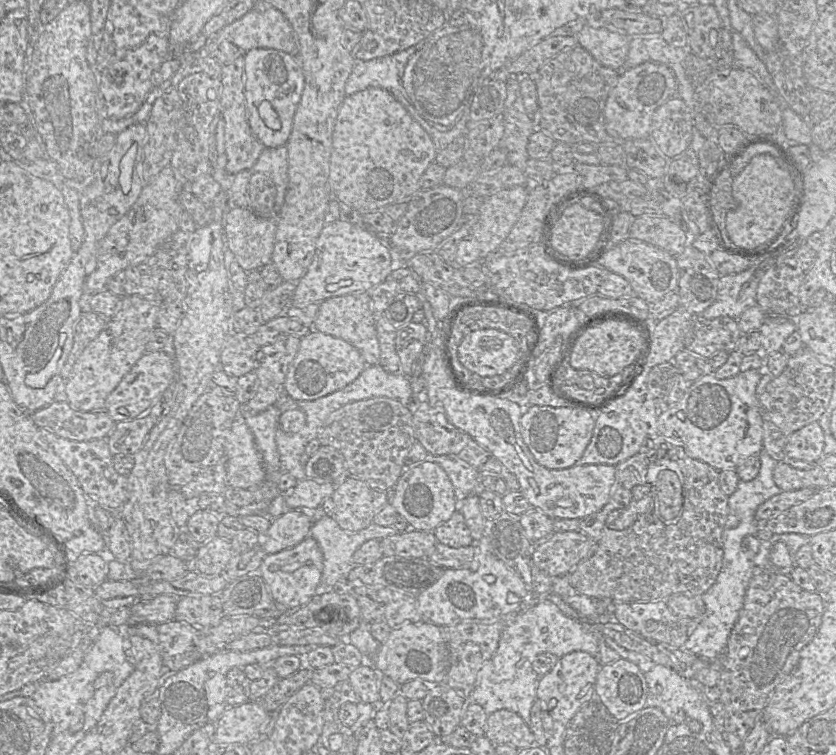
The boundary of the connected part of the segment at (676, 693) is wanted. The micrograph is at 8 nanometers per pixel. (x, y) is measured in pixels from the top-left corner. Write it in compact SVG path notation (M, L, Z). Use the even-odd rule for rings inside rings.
M605 637L605 641L608 646L614 649L621 656L621 658L627 659L633 662L634 664L636 664L639 667L639 669L642 671L642 673L644 674L644 677L646 679L647 686L648 686L648 692L647 692L647 697L645 702L646 707L659 708L664 713L664 715L671 721L670 726L673 725L672 724L673 716L679 710L683 710L686 715L685 718L692 719L692 720L696 720L695 717L697 718L697 720L700 718L701 721L703 722L706 732L712 733L713 737L715 738L720 738L720 732L715 727L713 717L710 713L709 704L703 699L701 692L695 687L693 687L681 674L679 674L675 670L668 668L664 665L655 663L654 661L652 661L650 658L648 658L645 655L642 655L638 652L630 651L620 646L614 639L610 637L609 638Z

